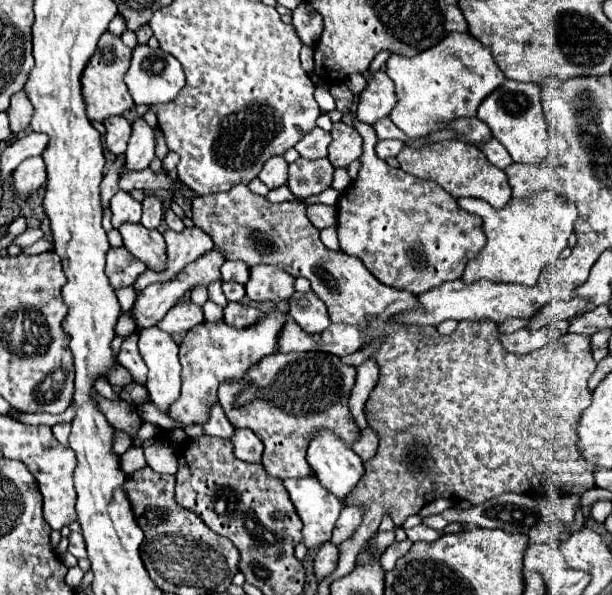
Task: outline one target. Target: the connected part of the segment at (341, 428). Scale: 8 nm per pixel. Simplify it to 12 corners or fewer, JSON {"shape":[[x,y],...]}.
{"shape":[[276,353],[218,389],[276,479],[312,475],[310,435],[358,439],[334,355]]}

